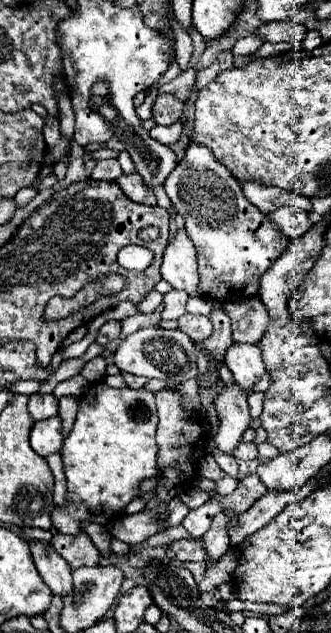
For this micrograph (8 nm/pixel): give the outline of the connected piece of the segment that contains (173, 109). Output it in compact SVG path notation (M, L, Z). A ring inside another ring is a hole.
M160 94L152 108L152 120L156 124L168 126L168 124L178 122L182 118L182 112L184 112L182 100L178 100L174 94Z

